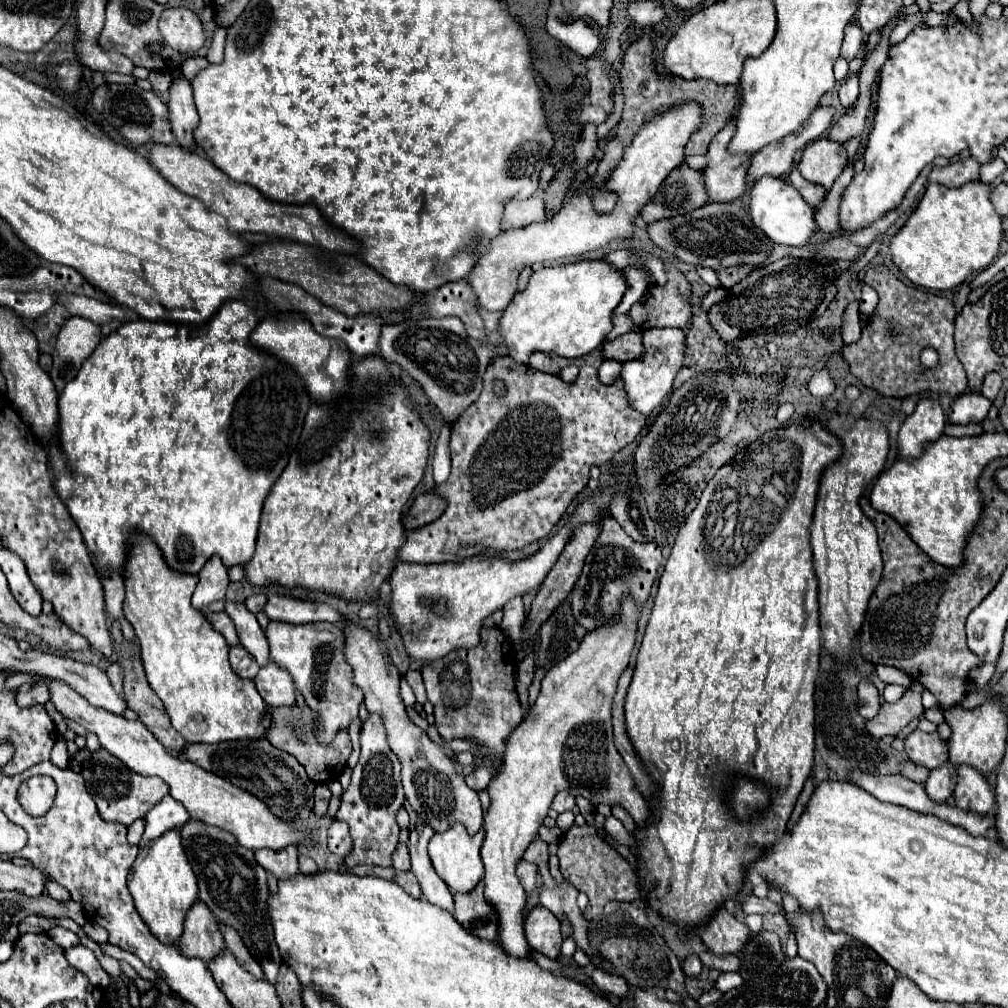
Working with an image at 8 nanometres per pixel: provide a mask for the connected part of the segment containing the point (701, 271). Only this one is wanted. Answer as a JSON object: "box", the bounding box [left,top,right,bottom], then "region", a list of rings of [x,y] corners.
{"box":[696,265,721,288],"region":[[[702,265],[696,266],[697,273],[699,276],[710,286],[713,288],[721,287],[719,280],[717,279],[716,272],[707,267],[703,267]]]}

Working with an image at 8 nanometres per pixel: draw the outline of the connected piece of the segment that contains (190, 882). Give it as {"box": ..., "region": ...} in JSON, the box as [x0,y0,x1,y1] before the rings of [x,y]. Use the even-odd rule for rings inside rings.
{"box":[127,829,197,945],"region":[[[171,829],[165,835],[151,841],[147,847],[139,849],[139,855],[129,871],[127,887],[133,897],[135,909],[149,927],[149,931],[161,943],[177,945],[183,933],[185,917],[189,909],[197,903],[197,881],[181,847],[179,829]]]}

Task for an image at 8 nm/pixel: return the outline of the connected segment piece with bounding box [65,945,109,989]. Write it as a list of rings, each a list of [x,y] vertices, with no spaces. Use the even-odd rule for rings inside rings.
[[[79,945],[79,947],[67,949],[65,955],[67,955],[69,965],[75,967],[75,969],[79,969],[81,973],[85,973],[95,987],[105,989],[105,987],[109,985],[109,975],[107,975],[105,969],[99,965],[99,961],[97,961],[97,957],[93,955],[91,949]]]

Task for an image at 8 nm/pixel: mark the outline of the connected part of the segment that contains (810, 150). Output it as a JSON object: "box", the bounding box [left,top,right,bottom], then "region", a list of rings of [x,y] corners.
{"box":[797,137,847,192],"region":[[[823,137],[805,147],[797,169],[807,181],[823,185],[825,191],[829,192],[833,181],[841,175],[845,163],[847,163],[845,147]]]}

